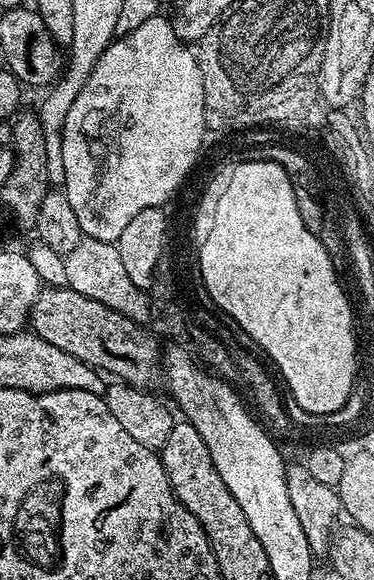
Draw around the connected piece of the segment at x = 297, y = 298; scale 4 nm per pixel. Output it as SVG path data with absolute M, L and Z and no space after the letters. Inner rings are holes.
M272 160L269 161L261 161L257 164L250 162L247 164L247 168L238 168L237 170L231 170L231 177L227 179L224 183L221 191L215 197L215 221L213 222L213 230L211 232L211 240L205 242L205 247L197 253L197 267L200 270L200 274L203 277L204 286L210 296L210 303L212 305L216 304L217 307L220 308L221 311L224 312L225 315L228 316L230 323L234 325L234 327L239 328L245 334L249 336L251 340L254 341L256 345L261 349L262 355L264 357L267 356L272 360L273 363L279 367L278 375L281 377L283 375L283 380L287 383L287 388L289 391L289 396L296 400L297 406L301 406L305 411L312 412L313 414L321 415L321 414L329 414L331 411L336 411L341 408L342 405L346 402L351 394L351 388L354 386L354 376L349 372L349 329L347 329L347 304L341 303L341 297L339 297L339 288L333 287L333 278L331 277L331 264L325 263L325 257L321 255L321 253L317 250L317 245L315 244L315 240L310 240L307 236L307 232L303 232L306 228L305 224L301 220L301 214L298 212L299 200L294 194L294 186L291 184L290 178L286 174L286 170L282 168L281 165L275 163Z

